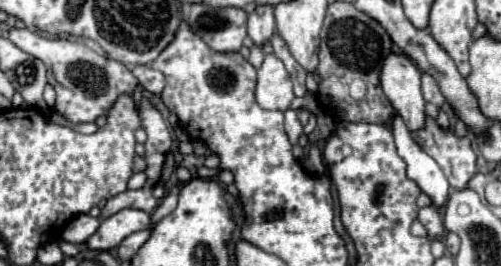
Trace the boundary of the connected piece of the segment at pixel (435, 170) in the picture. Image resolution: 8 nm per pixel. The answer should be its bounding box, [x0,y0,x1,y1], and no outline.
[391,116,451,210]

